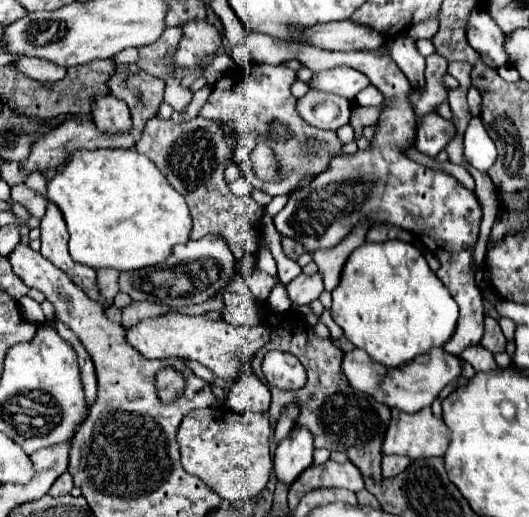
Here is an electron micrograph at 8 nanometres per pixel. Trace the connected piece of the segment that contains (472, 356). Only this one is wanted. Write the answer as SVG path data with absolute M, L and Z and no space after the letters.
M475 344L475 346L471 346L471 348L465 348L463 352L461 352L461 358L463 360L467 360L477 372L479 370L491 370L491 368L499 368L497 364L495 364L495 360L493 360L493 354L487 350L487 348L483 348L481 344Z

